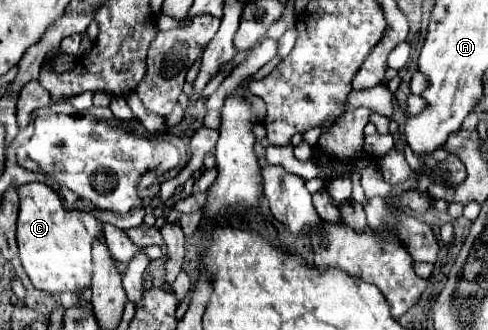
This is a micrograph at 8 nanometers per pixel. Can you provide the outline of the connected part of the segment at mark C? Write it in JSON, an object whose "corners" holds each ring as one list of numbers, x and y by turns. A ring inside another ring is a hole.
{"corners":[[41,182,19,186,19,198,17,244,21,264,33,286,47,294,83,292,91,288,91,248,93,242,103,236,103,224,89,212,65,210,61,198]]}

